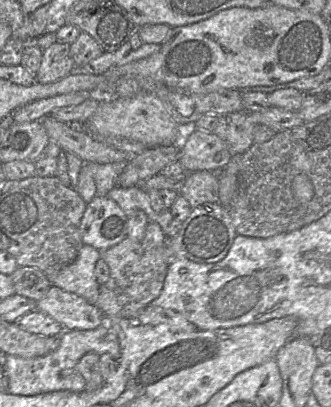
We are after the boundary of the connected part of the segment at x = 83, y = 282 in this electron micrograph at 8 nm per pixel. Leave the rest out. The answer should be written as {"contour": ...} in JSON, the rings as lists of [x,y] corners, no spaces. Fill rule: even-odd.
{"contour":[[[83,244],[72,263],[49,276],[52,286],[77,294],[95,305],[101,285],[95,277],[95,265],[100,258],[101,251]]]}

